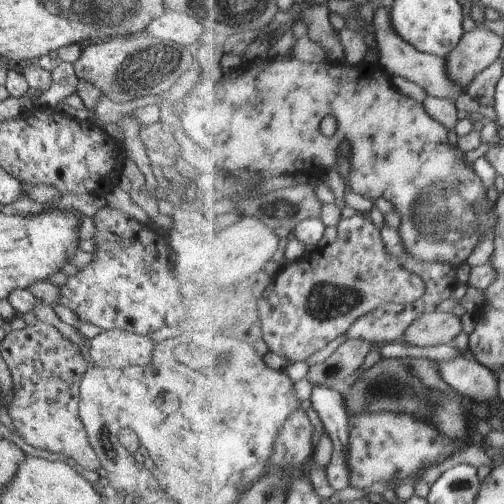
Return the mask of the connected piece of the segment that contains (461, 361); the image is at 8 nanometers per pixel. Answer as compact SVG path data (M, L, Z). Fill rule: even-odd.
M458 357L453 361L438 362L444 379L459 395L477 403L497 403L500 398L498 376L477 359Z

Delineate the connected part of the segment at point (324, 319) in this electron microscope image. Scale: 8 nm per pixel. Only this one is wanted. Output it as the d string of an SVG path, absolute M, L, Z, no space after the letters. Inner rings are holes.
M357 212L343 219L337 226L337 238L330 245L317 248L287 267L282 267L267 287L265 300L257 304L264 341L269 350L284 356L288 362L304 361L323 350L329 342L345 334L362 316L387 303L414 303L426 293L426 282L421 274L411 272L386 248L382 231L371 222L367 213Z

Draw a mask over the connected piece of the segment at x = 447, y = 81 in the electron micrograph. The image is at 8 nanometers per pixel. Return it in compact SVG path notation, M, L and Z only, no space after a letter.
M383 4L379 7L379 16L375 18L375 40L380 55L381 66L391 77L401 76L421 87L427 95L455 100L465 89L453 81L446 71L446 58L422 53L409 44L395 29L392 23L392 12Z

